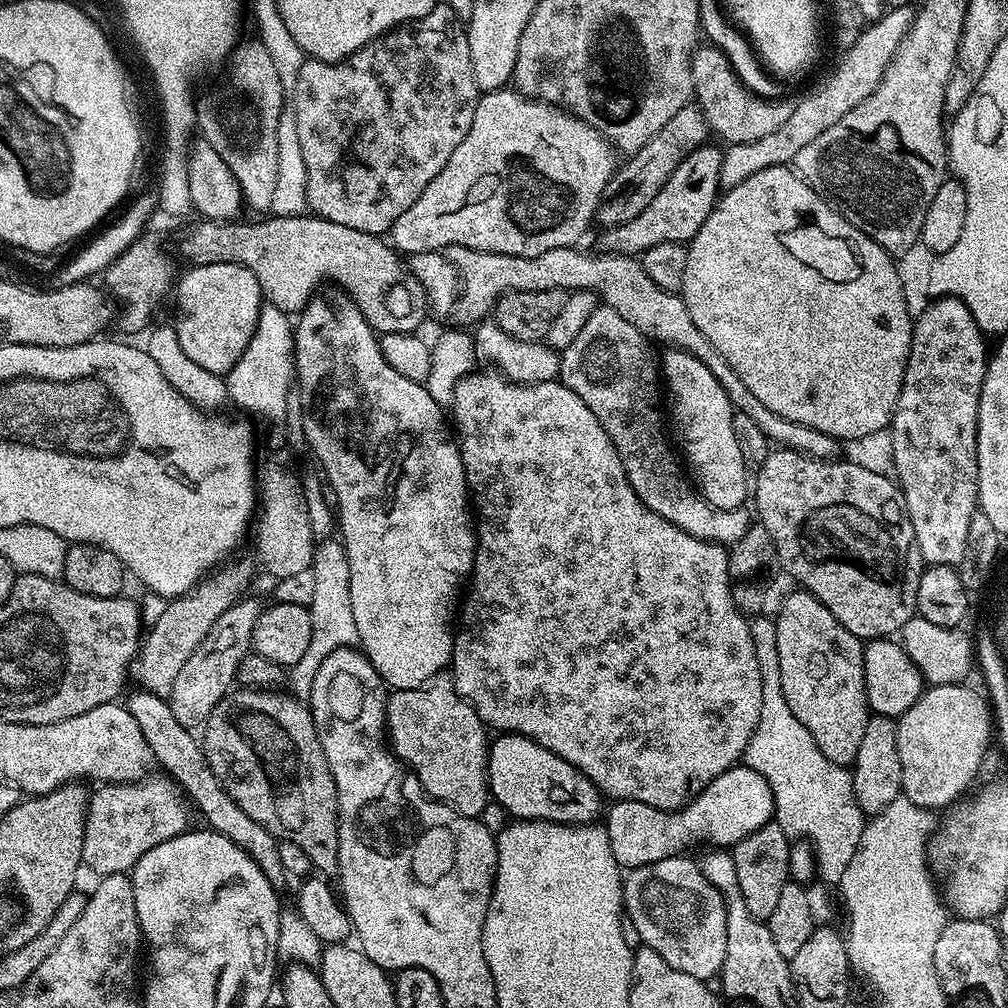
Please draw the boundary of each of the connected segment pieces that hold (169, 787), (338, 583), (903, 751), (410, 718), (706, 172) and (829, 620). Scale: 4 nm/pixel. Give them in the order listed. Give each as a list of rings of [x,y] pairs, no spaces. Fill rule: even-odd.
[[[149,774],[130,784],[104,782],[97,787],[100,788],[97,792],[89,795],[82,864],[85,869],[96,872],[97,877],[131,873],[146,850],[154,850],[154,846],[162,846],[162,842],[189,831],[190,804],[180,785],[167,775],[156,775]]]
[[[322,539],[315,545],[311,570],[314,576],[314,596],[310,605],[310,643],[306,654],[294,666],[287,669],[286,688],[291,695],[305,702],[310,698],[310,690],[314,686],[314,674],[318,674],[318,666],[334,650],[353,647],[358,641],[358,626],[354,626],[354,609],[350,607],[350,562],[346,558],[346,550],[339,539]]]
[[[933,684],[925,687],[918,702],[914,702],[914,706],[910,706],[910,710],[896,720],[898,759],[902,762],[902,794],[914,802],[914,806],[937,810],[956,799],[959,801],[984,764],[988,743],[992,744],[994,740],[993,713],[989,701],[968,687],[964,684]]]
[[[451,671],[439,672],[422,688],[396,690],[386,700],[386,736],[399,760],[408,765],[419,787],[434,800],[450,805],[463,816],[483,817],[484,807],[490,804],[488,791],[488,749],[490,736],[475,708],[456,693]]]
[[[698,147],[682,158],[678,170],[666,178],[666,186],[654,194],[654,202],[650,202],[638,218],[630,218],[630,222],[619,224],[617,228],[601,231],[599,251],[613,256],[639,257],[650,250],[650,246],[658,246],[658,242],[684,244],[694,239],[722,192],[720,171],[724,154],[719,147],[708,147]]]
[[[795,590],[780,604],[780,613],[774,616],[776,637],[778,638],[778,670],[782,674],[782,694],[786,694],[786,706],[794,713],[794,718],[810,730],[810,738],[818,742],[818,750],[830,758],[830,762],[851,766],[856,760],[858,746],[862,746],[862,734],[866,734],[866,722],[870,715],[866,698],[866,678],[864,677],[864,645],[860,640],[818,598],[809,592]]]

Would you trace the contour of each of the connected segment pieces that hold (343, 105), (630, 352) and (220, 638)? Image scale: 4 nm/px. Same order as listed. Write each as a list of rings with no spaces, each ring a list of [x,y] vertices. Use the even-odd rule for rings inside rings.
[[[437,2],[430,14],[393,28],[379,40],[370,41],[336,64],[305,59],[294,77],[294,84],[296,89],[293,92],[291,89],[290,92],[290,112],[292,108],[293,114],[296,115],[296,144],[300,147],[298,159],[305,163],[306,168],[304,178],[308,208],[317,216],[330,222],[338,222],[338,226],[350,226],[354,230],[362,230],[366,234],[379,237],[391,233],[394,221],[402,218],[402,214],[406,214],[406,210],[410,210],[410,206],[418,202],[422,190],[426,190],[426,186],[430,186],[430,182],[438,178],[442,166],[450,162],[450,154],[458,150],[458,142],[466,138],[466,130],[470,130],[470,122],[474,122],[474,110],[482,95],[479,86],[474,82],[474,66],[470,66],[470,42],[465,21],[446,2]]]
[[[597,306],[594,314],[590,314],[586,326],[582,326],[578,338],[574,338],[570,346],[562,349],[558,379],[567,388],[574,390],[574,394],[578,394],[578,398],[582,398],[586,406],[590,406],[590,414],[594,414],[594,418],[602,422],[606,434],[610,434],[610,442],[614,442],[618,450],[618,458],[622,458],[622,466],[626,470],[630,486],[634,486],[638,498],[642,498],[642,502],[646,502],[646,506],[650,506],[654,514],[666,518],[666,522],[674,522],[674,526],[686,530],[686,534],[699,540],[709,540],[725,546],[736,544],[738,538],[742,538],[742,534],[746,534],[748,527],[753,524],[753,517],[747,507],[734,510],[712,508],[710,502],[700,497],[691,479],[686,475],[670,443],[669,433],[666,431],[666,416],[661,408],[662,364],[655,350],[657,351],[653,341],[638,330],[634,330],[634,326],[626,322],[626,318],[614,314],[614,310]]]
[[[242,598],[214,626],[210,626],[210,634],[202,638],[198,650],[186,658],[186,666],[178,673],[174,681],[174,690],[166,697],[170,710],[174,710],[174,718],[182,722],[182,726],[189,730],[199,729],[208,721],[214,706],[222,702],[222,698],[228,695],[230,689],[236,684],[236,671],[238,662],[247,656],[252,646],[252,631],[254,622],[258,622],[262,611],[262,604],[256,600]]]

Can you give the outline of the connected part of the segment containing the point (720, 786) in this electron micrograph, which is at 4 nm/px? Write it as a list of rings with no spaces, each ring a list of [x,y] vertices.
[[[737,766],[718,774],[691,802],[674,812],[646,806],[646,802],[617,800],[608,812],[608,837],[621,869],[646,866],[685,851],[691,840],[705,840],[708,846],[731,849],[739,840],[773,819],[776,807],[770,786],[758,770]]]

